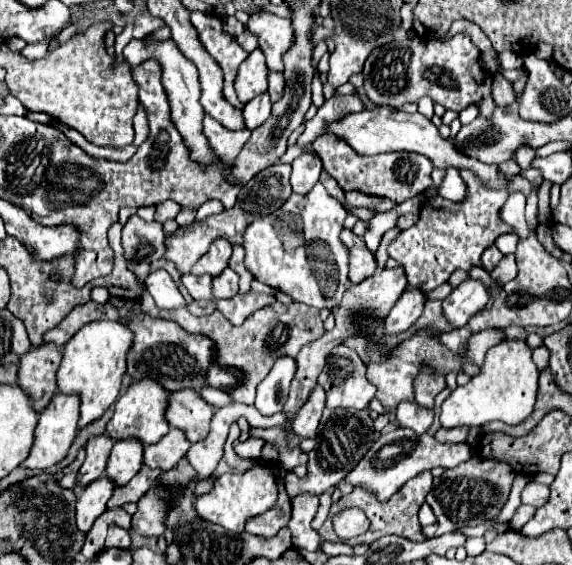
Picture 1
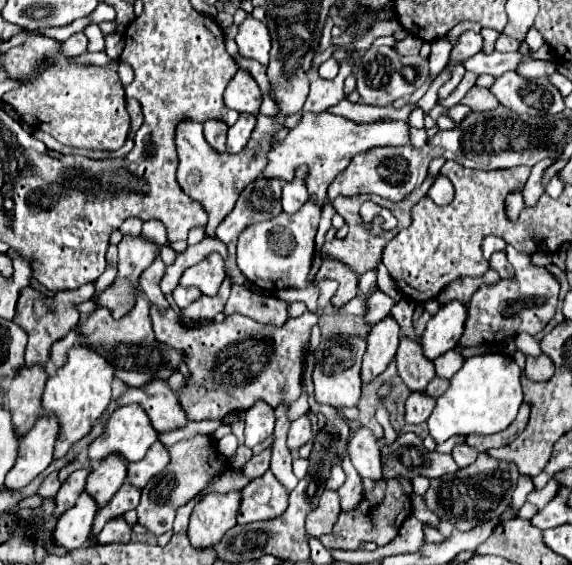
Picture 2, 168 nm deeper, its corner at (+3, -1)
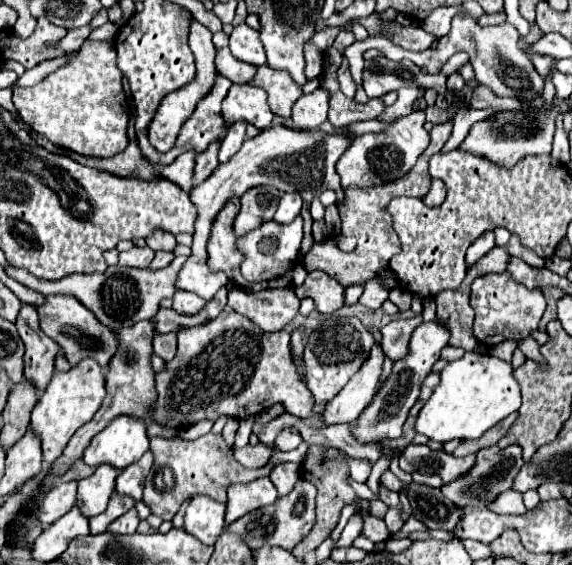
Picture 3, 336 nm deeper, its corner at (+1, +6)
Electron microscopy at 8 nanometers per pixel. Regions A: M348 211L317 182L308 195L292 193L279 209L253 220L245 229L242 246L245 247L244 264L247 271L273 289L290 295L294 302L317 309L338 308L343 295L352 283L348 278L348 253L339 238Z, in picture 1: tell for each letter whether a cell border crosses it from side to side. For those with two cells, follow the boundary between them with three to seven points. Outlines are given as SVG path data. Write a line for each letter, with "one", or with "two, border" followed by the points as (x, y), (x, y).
A: one

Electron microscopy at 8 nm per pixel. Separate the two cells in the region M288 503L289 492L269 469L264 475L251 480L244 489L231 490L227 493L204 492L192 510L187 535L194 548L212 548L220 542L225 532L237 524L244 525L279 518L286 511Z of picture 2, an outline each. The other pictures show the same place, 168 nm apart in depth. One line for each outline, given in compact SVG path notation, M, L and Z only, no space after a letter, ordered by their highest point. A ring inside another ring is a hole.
M269 469L242 489L243 501L237 524L272 521L286 511L289 492Z
M242 489L227 493L204 492L189 519L187 535L192 546L212 548L220 542L225 532L237 526L242 501Z

